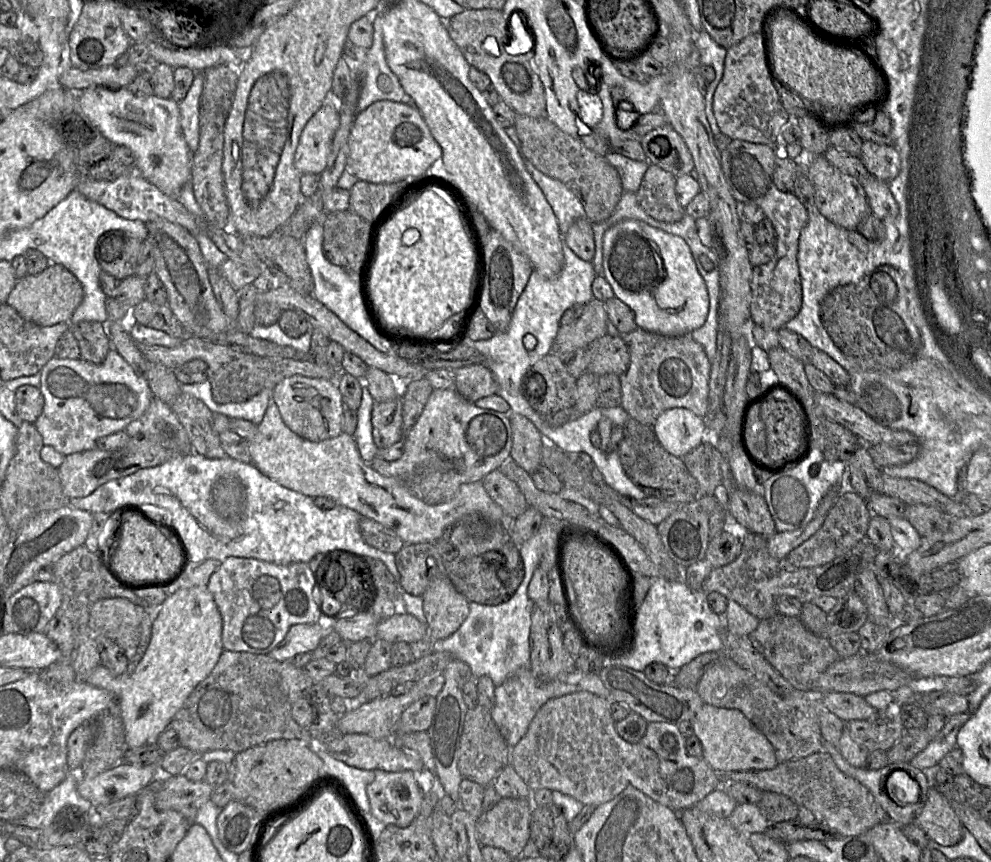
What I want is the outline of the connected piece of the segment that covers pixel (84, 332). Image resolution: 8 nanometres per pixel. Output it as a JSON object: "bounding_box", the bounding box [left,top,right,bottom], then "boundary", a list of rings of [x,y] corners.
{"bounding_box":[69,321,112,364],"boundary":[[[81,321],[70,325],[69,330],[76,338],[80,348],[80,358],[93,364],[101,364],[105,360],[109,350],[112,349],[106,324]]]}

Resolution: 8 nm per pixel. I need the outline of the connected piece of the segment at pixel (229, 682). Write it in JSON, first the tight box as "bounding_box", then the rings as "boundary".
{"bounding_box":[169,650,308,756],"boundary":[[[224,650],[214,669],[193,690],[173,717],[169,727],[177,732],[180,746],[192,750],[198,756],[216,750],[233,751],[237,754],[272,740],[308,740],[307,729],[295,722],[291,709],[292,704],[282,691],[281,662],[268,654]]]}

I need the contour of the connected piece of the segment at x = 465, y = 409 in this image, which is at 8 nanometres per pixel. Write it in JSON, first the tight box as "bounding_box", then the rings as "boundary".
{"bounding_box":[371,388,512,505],"boundary":[[[454,388],[433,389],[419,419],[403,439],[402,456],[392,462],[378,455],[371,467],[385,477],[404,481],[428,505],[449,502],[460,486],[482,481],[510,458],[512,429],[509,415],[479,408]]]}

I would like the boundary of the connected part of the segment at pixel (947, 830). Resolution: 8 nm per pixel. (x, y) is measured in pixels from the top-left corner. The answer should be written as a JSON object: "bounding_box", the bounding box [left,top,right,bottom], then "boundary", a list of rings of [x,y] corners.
{"bounding_box":[913,785,963,846],"boundary":[[[937,785],[929,787],[926,802],[913,823],[941,846],[956,845],[963,837],[963,825]]]}

